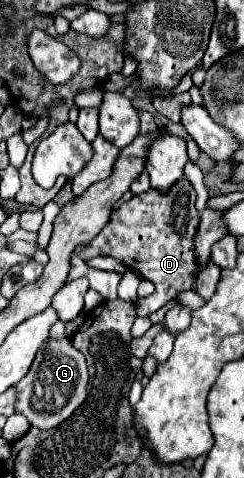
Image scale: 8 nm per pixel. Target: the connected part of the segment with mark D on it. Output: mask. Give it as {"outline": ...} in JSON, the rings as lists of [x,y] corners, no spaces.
{"outline":[[[180,179],[168,195],[158,191],[146,191],[142,195],[134,195],[130,201],[124,201],[118,209],[112,211],[110,221],[98,233],[94,243],[78,246],[80,259],[92,259],[98,255],[109,255],[124,263],[128,269],[142,273],[142,279],[148,279],[156,285],[156,295],[138,299],[136,311],[140,317],[148,317],[150,313],[164,307],[174,295],[180,291],[188,291],[196,287],[198,259],[194,251],[194,237],[198,231],[200,215],[194,207],[196,193],[186,179]]]}

